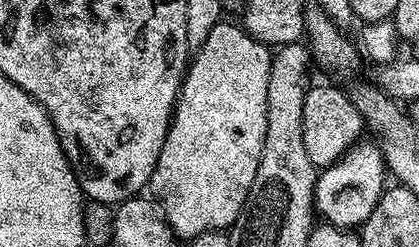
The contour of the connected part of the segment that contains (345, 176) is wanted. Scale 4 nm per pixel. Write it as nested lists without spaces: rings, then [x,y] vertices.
[[[356,143],[344,156],[333,164],[328,164],[318,173],[315,182],[313,208],[316,213],[324,216],[328,225],[358,229],[373,214],[373,206],[377,206],[379,195],[385,187],[385,165],[383,153],[379,151],[378,143]]]

